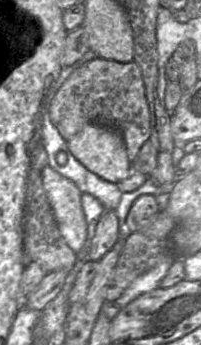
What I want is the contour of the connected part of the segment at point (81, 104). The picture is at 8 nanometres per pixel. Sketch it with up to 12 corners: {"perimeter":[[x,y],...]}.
{"perimeter":[[101,57],[52,97],[65,141],[121,133],[130,162],[150,138],[141,69]]}

